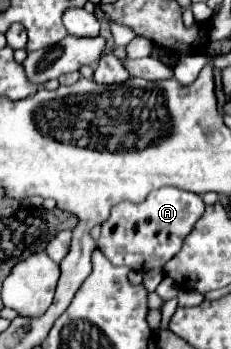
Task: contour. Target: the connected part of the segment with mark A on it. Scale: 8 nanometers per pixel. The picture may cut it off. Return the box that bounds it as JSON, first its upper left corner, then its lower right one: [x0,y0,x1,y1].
[97,187,205,271]

